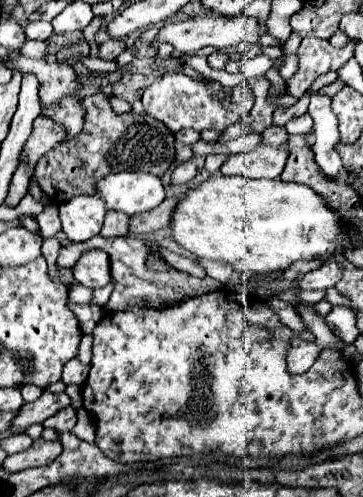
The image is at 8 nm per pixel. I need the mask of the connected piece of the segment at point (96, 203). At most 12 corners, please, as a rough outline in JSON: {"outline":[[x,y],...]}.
{"outline":[[93,194],[59,206],[63,232],[83,242],[101,232],[107,208]]}

